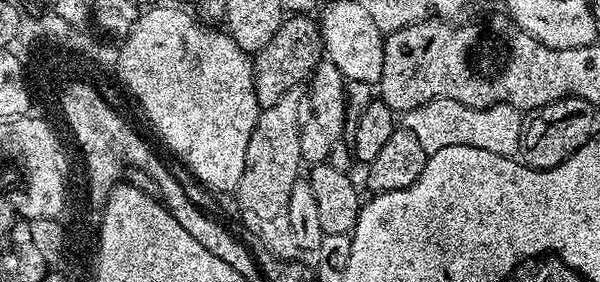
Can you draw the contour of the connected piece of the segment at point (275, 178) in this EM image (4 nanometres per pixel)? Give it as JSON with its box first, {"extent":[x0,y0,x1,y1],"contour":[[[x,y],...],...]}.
{"extent":[234,87,302,260],"contour":[[[299,87],[287,90],[278,102],[261,111],[254,134],[250,134],[250,146],[246,146],[246,166],[234,193],[240,216],[244,219],[243,227],[259,238],[262,246],[276,259],[294,260],[301,255],[290,226],[290,190],[294,190],[294,182],[302,176],[298,146],[301,119],[302,92]]]}

